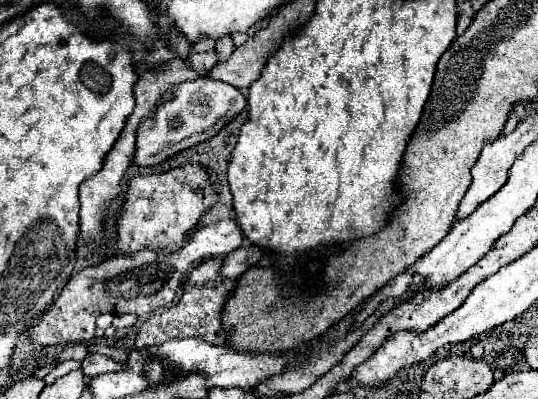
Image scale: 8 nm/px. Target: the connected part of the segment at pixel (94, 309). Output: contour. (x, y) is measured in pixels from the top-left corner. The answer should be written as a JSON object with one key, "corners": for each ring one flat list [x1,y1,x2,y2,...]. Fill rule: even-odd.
{"corners":[[221,220,215,224,207,224,195,230,193,240,187,242,179,252,173,254,153,254,151,250,143,250,139,254,133,254,133,258,125,256,111,256,109,260,103,260,97,266,85,268,79,274,71,276,71,280,63,286,61,294,53,300,49,310,41,316,41,320,23,330,31,342,39,342,43,346,53,344,67,344,67,342,89,342,95,334,95,318,103,312,111,312,115,316,119,314,137,314,145,316,155,310,169,308,179,288,183,286,187,268,191,268,201,258,211,258,219,254,231,254,237,250,245,236,235,220]]}

